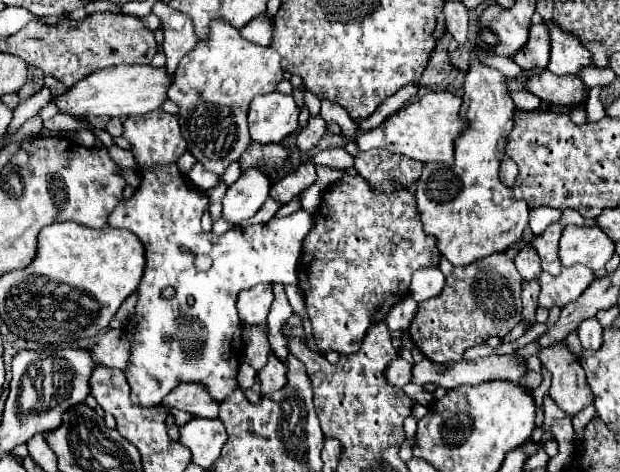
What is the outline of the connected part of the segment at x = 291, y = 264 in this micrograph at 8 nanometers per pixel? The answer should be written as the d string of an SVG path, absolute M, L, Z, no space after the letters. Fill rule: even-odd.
M150 112L144 116L128 116L124 120L122 136L132 144L132 154L136 158L141 175L140 186L134 196L124 204L118 204L108 216L112 228L126 228L134 232L146 248L146 270L138 286L138 304L136 312L124 326L124 336L132 344L132 356L128 368L124 370L128 384L132 388L134 404L158 406L168 392L178 382L200 382L206 384L210 396L224 400L238 384L238 330L241 328L236 301L242 290L248 290L256 284L296 284L296 266L302 252L302 240L312 228L312 216L304 210L298 210L286 218L272 218L268 224L258 226L237 226L222 236L206 232L200 228L200 218L208 208L208 194L190 186L176 168L176 160L188 150L186 140L180 134L180 124L176 114L168 112ZM196 260L212 260L208 270L198 270ZM172 286L176 294L164 298L162 290ZM188 296L194 296L194 306L188 306ZM166 336L172 336L168 342Z

